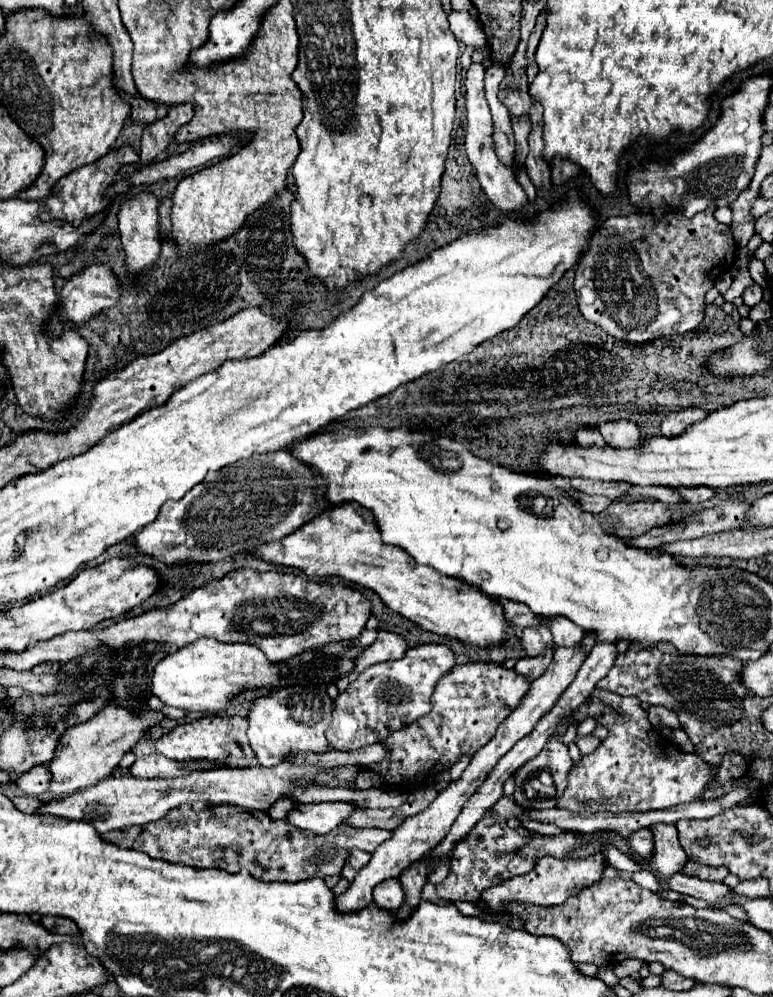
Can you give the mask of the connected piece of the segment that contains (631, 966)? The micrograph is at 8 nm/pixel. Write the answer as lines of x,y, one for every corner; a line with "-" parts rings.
633,958
633,960
623,960
623,962
619,962
619,964
613,968
613,972
615,972
619,978
625,978
625,976
631,976
633,972
639,972
643,966
647,966
647,964

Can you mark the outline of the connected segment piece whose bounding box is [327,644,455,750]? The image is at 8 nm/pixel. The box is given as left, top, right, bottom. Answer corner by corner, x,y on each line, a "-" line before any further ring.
419,644
405,652
399,660
373,664
357,674
349,688
337,696
333,720
327,728
327,740
335,750
357,750
367,744
381,742
403,726
415,722
433,710
431,694
435,684
453,668
455,656
445,644

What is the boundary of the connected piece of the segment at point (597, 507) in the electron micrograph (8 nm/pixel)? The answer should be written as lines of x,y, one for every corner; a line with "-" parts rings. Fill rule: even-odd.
571,490
571,494
573,494
573,498
575,498
587,512
591,510
595,516
613,502
611,498
607,500
605,496
589,496
589,494
581,494
581,492
577,492
577,490

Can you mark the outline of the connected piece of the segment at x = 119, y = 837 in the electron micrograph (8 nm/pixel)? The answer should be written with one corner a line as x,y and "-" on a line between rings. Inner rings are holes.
125,828
123,832
107,832
107,836
103,836
103,838
115,842
121,848
131,848
131,844
133,844
135,836
139,836
139,832
141,832
141,828

